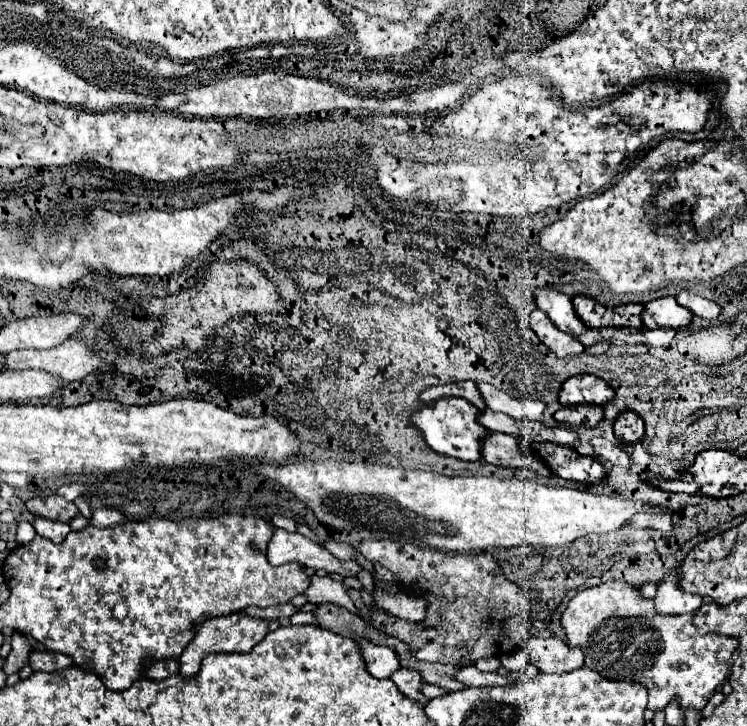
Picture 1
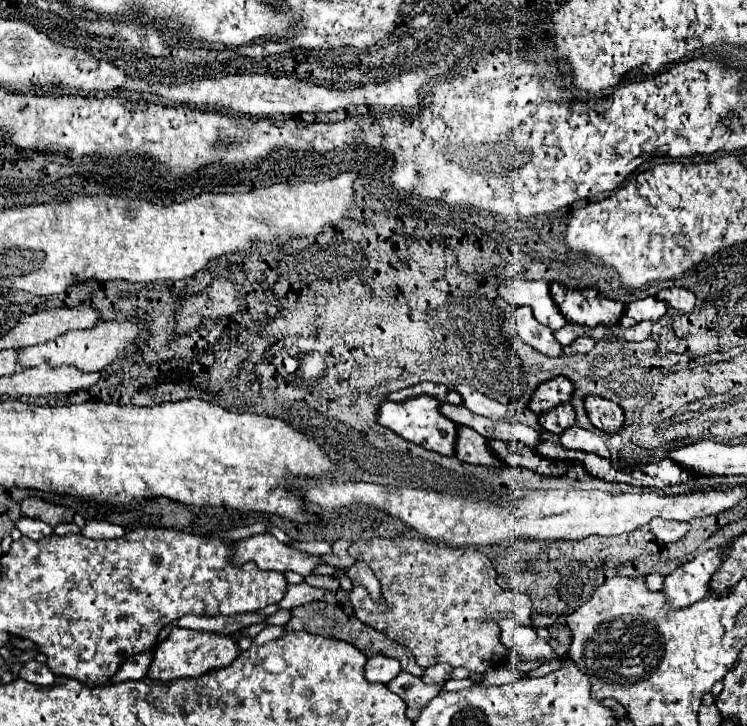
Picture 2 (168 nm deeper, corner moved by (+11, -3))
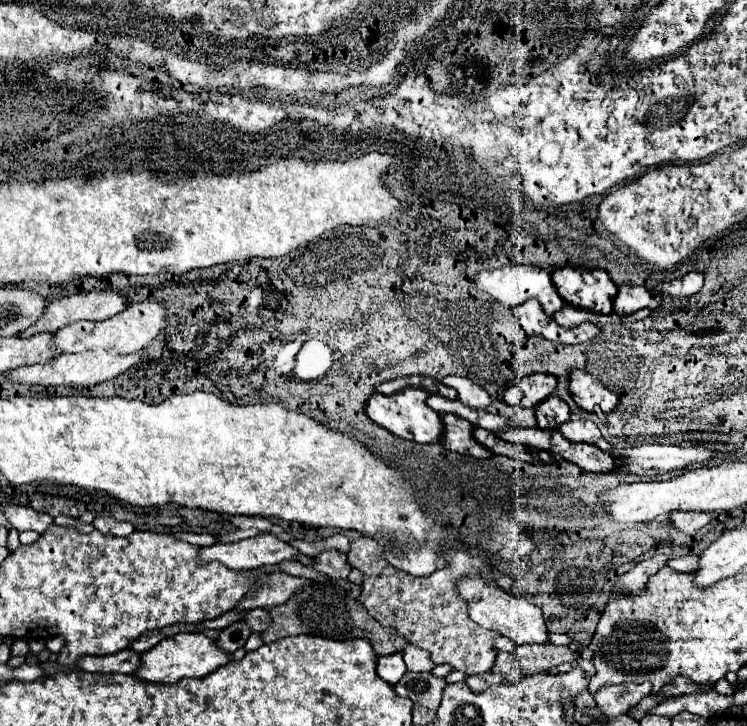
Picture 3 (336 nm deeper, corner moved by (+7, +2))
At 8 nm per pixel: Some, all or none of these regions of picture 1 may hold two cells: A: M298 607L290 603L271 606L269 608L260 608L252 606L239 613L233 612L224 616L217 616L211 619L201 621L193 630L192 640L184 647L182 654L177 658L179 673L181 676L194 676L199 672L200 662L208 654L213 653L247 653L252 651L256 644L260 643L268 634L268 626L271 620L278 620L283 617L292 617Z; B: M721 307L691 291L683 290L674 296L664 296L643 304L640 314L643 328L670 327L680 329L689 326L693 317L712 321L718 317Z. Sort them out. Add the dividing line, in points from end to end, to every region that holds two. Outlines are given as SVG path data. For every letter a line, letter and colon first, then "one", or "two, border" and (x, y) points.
A: two, border (240, 612), (263, 619), (267, 623)
B: two, border (675, 297), (684, 306), (693, 316)

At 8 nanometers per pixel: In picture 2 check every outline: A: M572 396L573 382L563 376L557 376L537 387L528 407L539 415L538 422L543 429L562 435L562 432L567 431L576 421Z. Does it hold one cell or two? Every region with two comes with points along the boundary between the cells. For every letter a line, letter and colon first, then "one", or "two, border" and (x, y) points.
A: two, border (571, 402), (562, 402), (538, 414)

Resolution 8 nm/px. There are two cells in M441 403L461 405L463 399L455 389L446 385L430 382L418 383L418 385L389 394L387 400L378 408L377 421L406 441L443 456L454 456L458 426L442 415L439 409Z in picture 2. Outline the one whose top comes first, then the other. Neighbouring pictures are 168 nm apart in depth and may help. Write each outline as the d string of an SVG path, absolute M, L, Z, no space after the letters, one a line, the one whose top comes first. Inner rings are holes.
M430 382L418 383L418 385L395 391L394 393L389 394L387 400L402 402L420 395L429 395L430 397L437 399L439 403L451 403L451 405L463 404L461 395L459 395L455 389L449 388L446 385Z
M429 395L412 397L402 402L386 400L378 408L377 421L406 441L443 456L454 456L458 426L451 419L442 415L439 407L441 407L441 403Z

